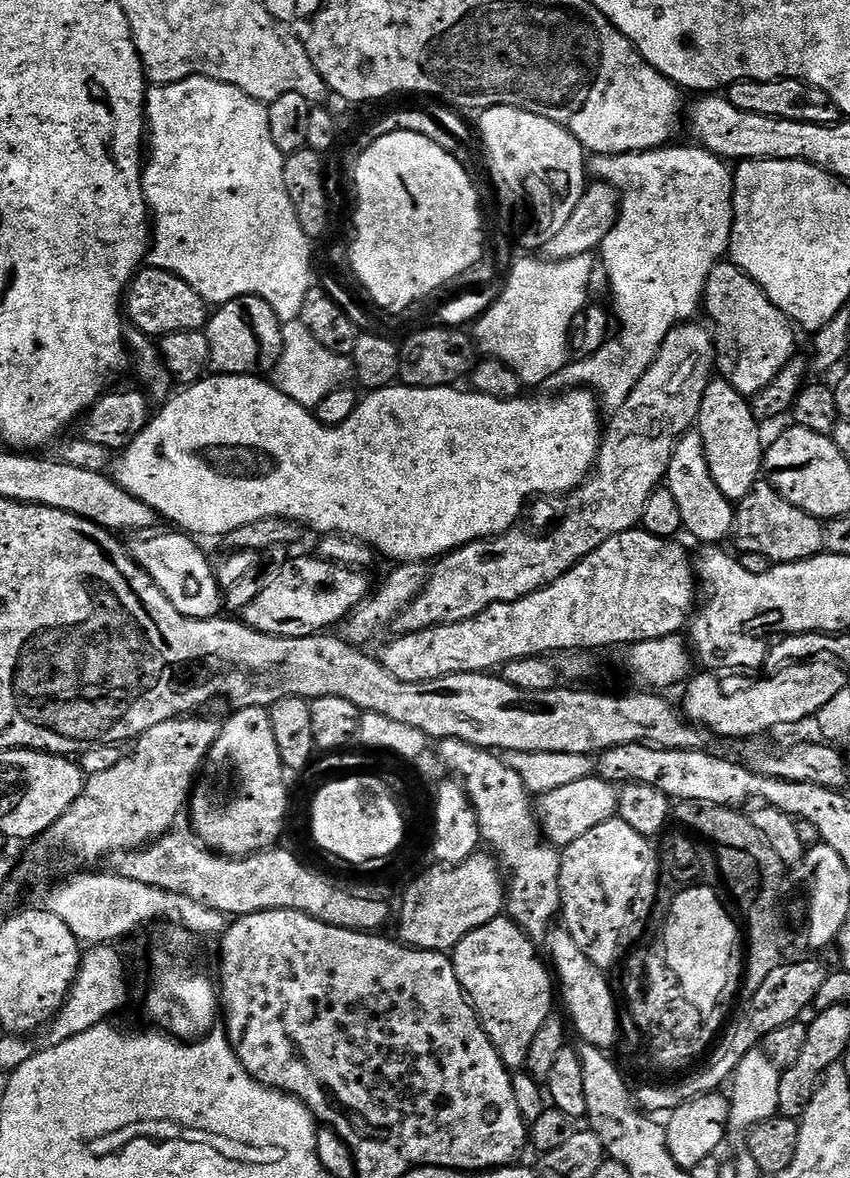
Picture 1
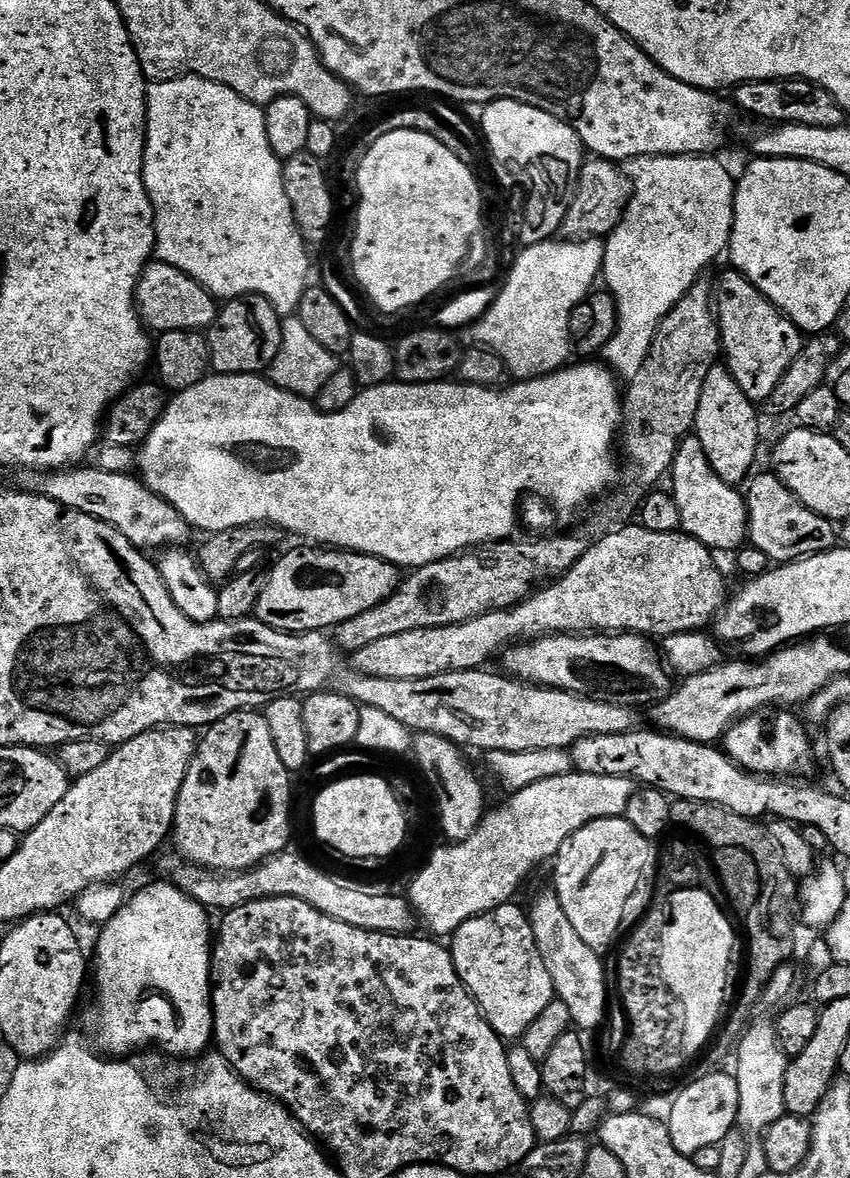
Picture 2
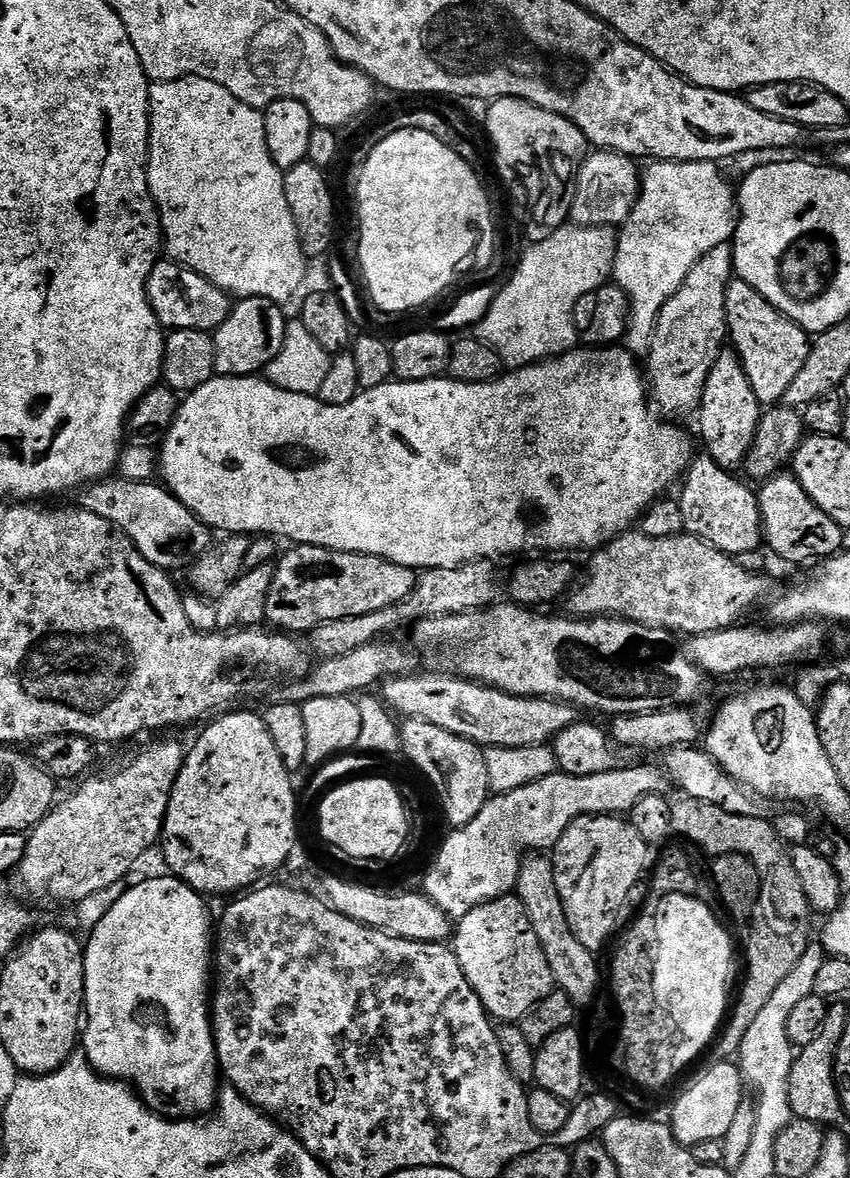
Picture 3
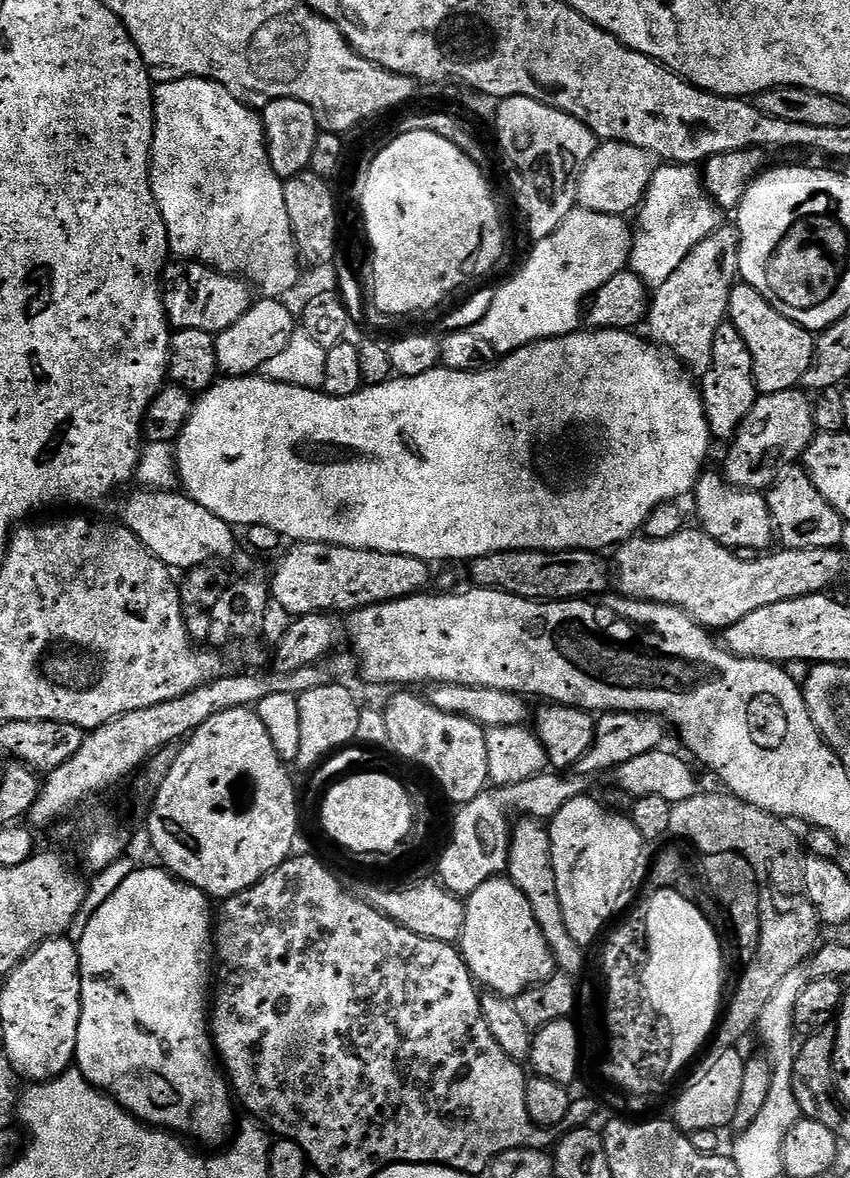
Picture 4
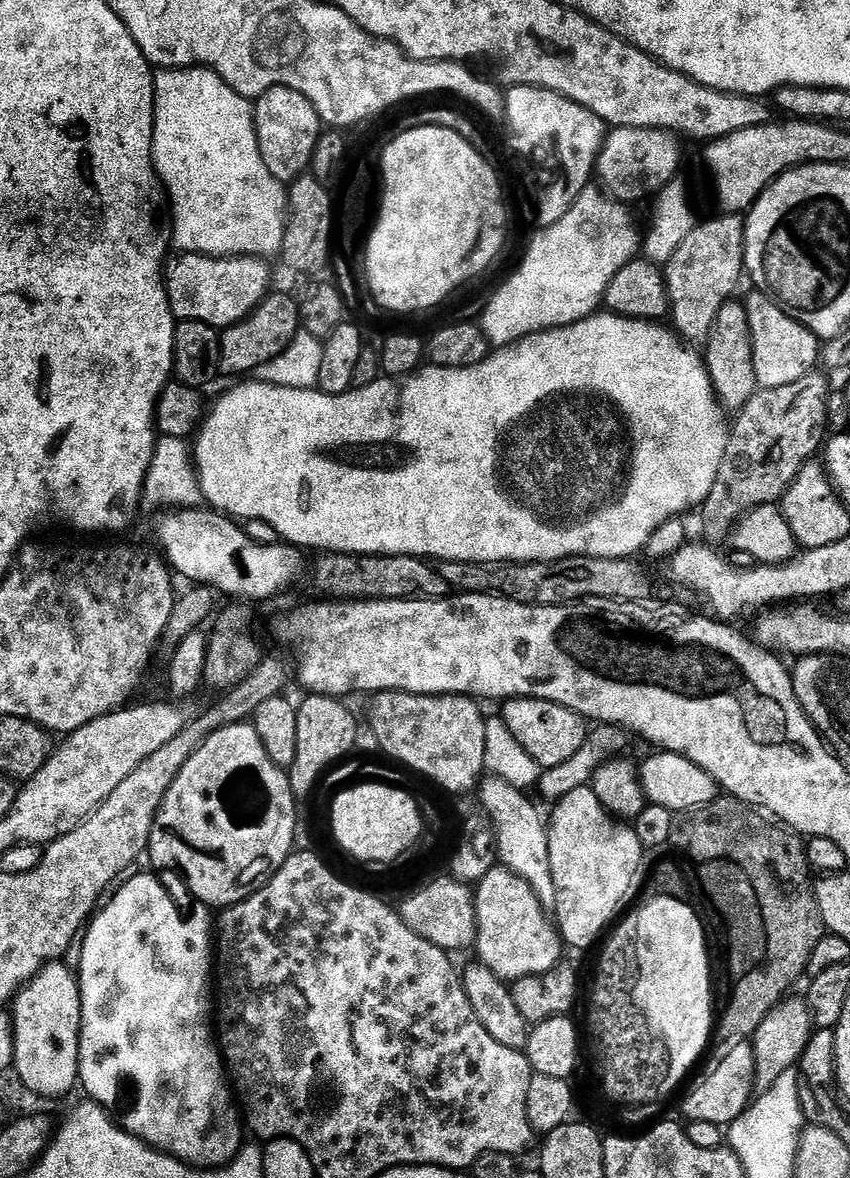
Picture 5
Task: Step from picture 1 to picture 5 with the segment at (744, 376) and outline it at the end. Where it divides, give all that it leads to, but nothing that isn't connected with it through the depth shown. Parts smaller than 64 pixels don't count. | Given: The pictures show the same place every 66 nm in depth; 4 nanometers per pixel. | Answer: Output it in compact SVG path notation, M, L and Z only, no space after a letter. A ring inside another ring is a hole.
M752 290L748 300L743 301L743 306L748 315L750 326L750 338L752 339L752 349L754 350L754 374L756 383L760 388L778 388L780 386L790 386L792 382L798 382L802 377L809 375L812 368L822 356L821 341L806 326L802 326L794 318L787 316L784 311L774 303L767 294L759 290Z

